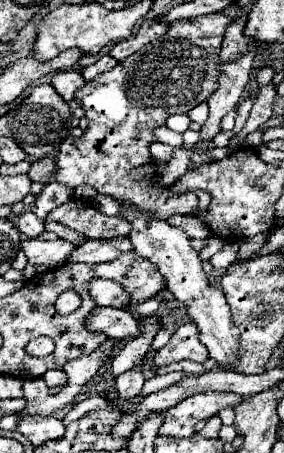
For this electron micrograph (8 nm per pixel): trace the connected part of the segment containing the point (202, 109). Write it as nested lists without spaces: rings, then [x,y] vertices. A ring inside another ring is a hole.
[[[204,101],[204,103],[196,105],[196,107],[188,113],[188,117],[190,117],[192,121],[196,121],[200,127],[204,127],[204,123],[206,123],[206,119],[208,119],[208,103]]]

